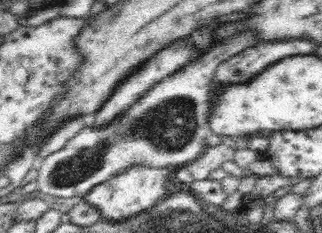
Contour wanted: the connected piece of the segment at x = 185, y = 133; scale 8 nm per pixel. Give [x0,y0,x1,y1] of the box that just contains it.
[38,31,257,198]

